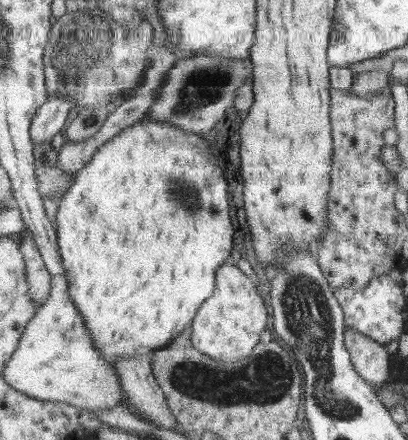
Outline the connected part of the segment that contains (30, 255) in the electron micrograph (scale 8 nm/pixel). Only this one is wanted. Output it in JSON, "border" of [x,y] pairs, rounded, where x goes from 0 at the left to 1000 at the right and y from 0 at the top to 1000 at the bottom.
{"border":[[[61,520],[44,539],[44,545],[64,589],[76,682],[86,691],[103,695],[125,677],[132,630],[118,614],[81,530]]]}

